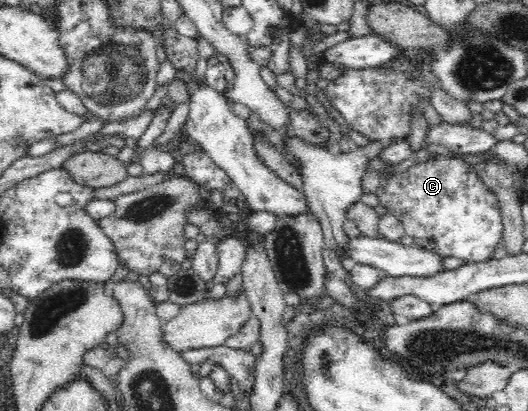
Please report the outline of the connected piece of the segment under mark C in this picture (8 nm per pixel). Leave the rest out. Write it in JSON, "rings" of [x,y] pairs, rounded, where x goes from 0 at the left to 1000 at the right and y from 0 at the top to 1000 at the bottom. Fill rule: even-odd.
{"rings":[[[873,372],[864,377],[814,375],[807,394],[777,404],[769,416],[723,431],[720,418],[737,399],[718,382],[695,394],[695,414],[686,428],[686,462],[706,467],[718,484],[718,499],[733,504],[737,518],[750,526],[765,550],[771,574],[784,582],[794,603],[830,618],[837,628],[860,625],[884,642],[932,633],[939,599],[953,579],[953,528],[949,526],[947,489],[932,460],[905,428],[898,401],[871,387]]]}

